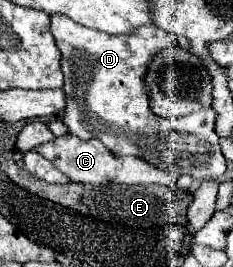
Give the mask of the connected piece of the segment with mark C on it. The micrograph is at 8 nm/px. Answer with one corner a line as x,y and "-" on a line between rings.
67,134
67,136
55,138
53,142
41,144
39,148
35,148
35,152
41,154
43,158
47,158
55,168
59,168
73,182
83,182
83,184
115,182
115,184
145,184
145,186
171,186
171,188
175,186
177,190
180,190
176,184
177,174
155,168
153,164
149,164
147,160
137,158
137,156
113,156
99,138
81,140
73,134

